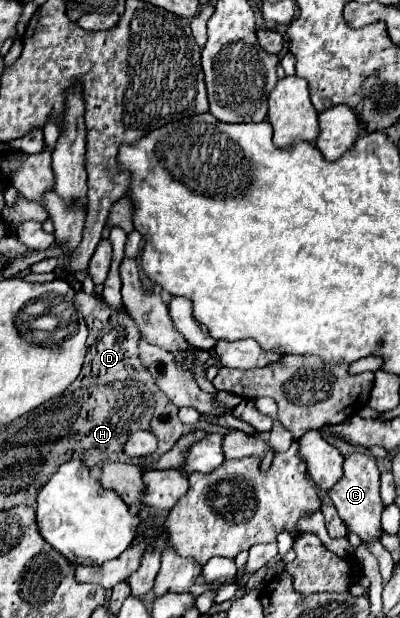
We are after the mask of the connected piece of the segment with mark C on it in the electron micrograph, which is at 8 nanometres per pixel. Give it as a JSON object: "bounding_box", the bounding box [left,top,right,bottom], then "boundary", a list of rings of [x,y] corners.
{"bounding_box":[328,453,384,543],"boundary":[[[350,453],[344,457],[342,465],[342,477],[334,487],[328,491],[328,497],[332,499],[334,507],[338,509],[338,515],[346,523],[350,533],[356,533],[364,543],[378,539],[382,533],[380,527],[380,513],[384,509],[384,503],[380,499],[380,471],[376,465],[376,459],[366,453]]]}

